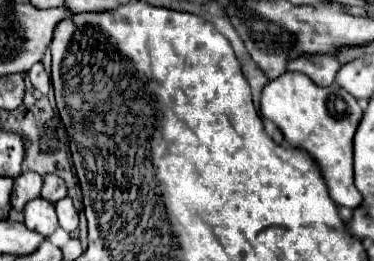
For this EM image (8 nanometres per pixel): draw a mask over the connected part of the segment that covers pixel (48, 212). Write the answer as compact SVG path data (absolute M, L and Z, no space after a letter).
M35 198L25 206L25 226L33 232L39 232L41 236L51 236L57 230L57 216L51 202L45 198Z

